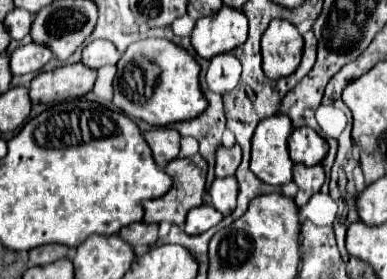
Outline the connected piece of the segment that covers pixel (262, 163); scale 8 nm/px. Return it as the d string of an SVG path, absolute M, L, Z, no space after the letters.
M282 113L258 123L252 139L252 173L268 185L286 185L292 181L292 159L288 155L288 137L292 125Z

